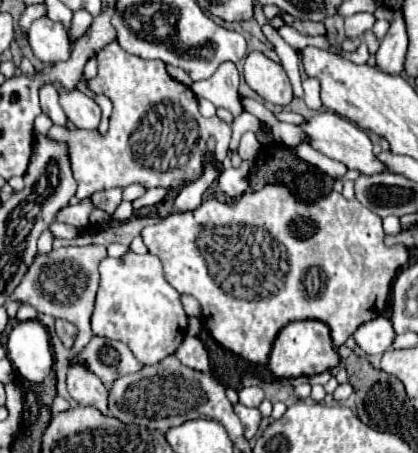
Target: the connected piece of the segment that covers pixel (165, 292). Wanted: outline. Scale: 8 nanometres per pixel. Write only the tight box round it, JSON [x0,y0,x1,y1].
[92,252,188,364]

